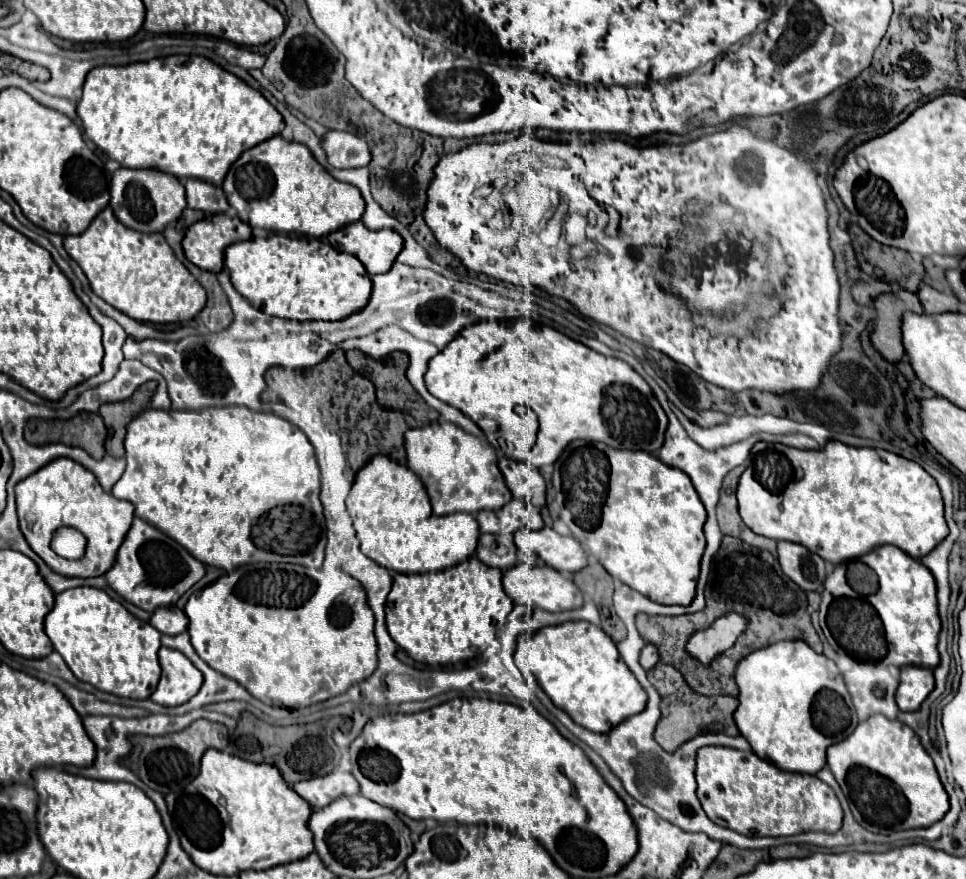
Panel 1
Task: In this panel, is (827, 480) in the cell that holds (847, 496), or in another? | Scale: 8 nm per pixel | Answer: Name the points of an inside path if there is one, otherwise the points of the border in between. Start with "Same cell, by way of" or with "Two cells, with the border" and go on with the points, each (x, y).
Same cell, by way of (842, 481)

